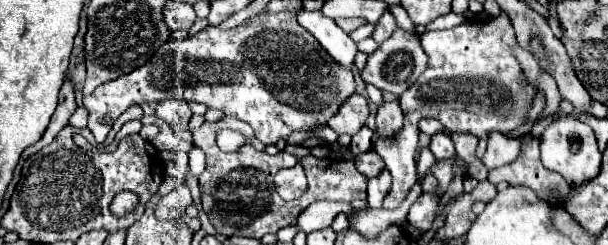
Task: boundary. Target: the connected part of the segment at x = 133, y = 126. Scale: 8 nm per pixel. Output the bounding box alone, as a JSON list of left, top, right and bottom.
[108,121,142,152]

